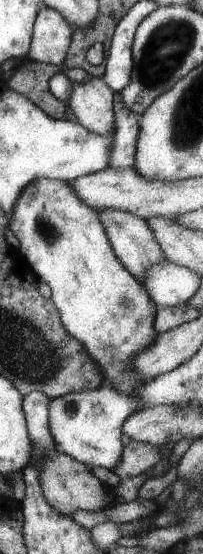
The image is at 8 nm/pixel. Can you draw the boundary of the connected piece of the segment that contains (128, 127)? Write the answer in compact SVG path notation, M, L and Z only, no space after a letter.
M119 92L113 94L114 131L111 142L111 154L107 158L107 167L129 168L135 158L135 138L139 134L138 117L123 108Z

